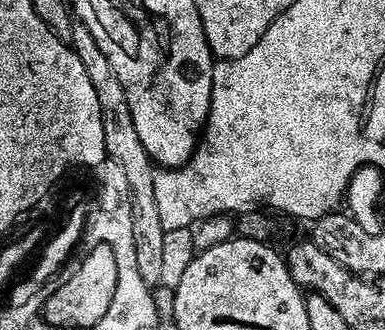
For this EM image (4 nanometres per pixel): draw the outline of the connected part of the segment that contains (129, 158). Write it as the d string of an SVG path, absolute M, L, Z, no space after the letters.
M74 22L71 46L79 61L83 61L83 69L87 69L87 77L95 88L95 97L99 97L106 156L123 168L127 185L131 185L131 237L135 237L135 265L139 265L139 277L143 277L145 283L156 285L165 271L167 228L160 223L155 206L155 164L147 149L143 149L143 141L139 141L135 121L131 121L131 105L127 105L127 93L123 93L123 85L119 85L119 77L115 77L115 69L111 69L103 49L99 49L95 37L91 37L87 25Z

